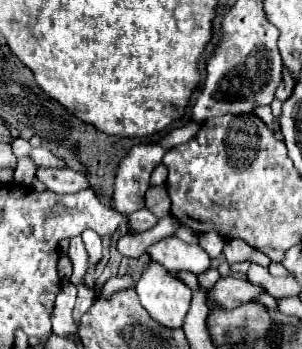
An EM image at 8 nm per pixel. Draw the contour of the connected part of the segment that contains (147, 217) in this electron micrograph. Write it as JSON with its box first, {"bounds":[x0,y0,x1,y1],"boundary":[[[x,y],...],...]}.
{"bounds":[129,209,157,233],"boundary":[[[139,209],[139,211],[133,211],[133,213],[129,215],[129,229],[131,229],[133,233],[147,231],[147,229],[151,229],[155,223],[157,223],[157,217],[155,217],[149,209]]]}

